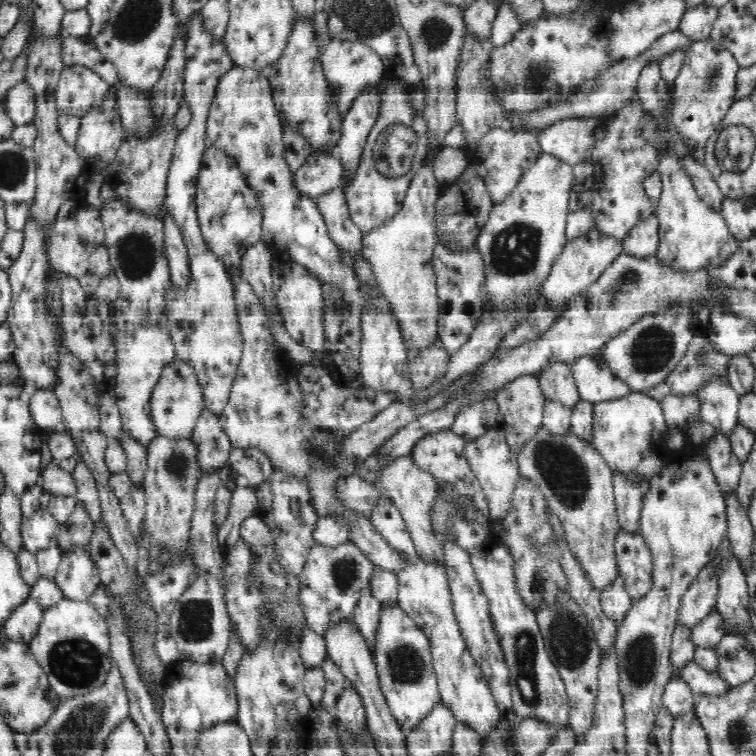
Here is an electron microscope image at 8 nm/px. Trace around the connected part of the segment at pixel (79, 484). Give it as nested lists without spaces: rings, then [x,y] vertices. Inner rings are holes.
[[[77,452],[74,457],[76,457],[76,468],[71,475],[76,483],[76,500],[86,509],[94,524],[100,523],[103,518],[102,504],[99,500],[96,479]]]

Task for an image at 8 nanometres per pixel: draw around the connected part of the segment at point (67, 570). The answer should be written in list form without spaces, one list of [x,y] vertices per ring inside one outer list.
[[[70,548],[62,555],[56,577],[53,579],[64,599],[87,601],[101,584],[100,569],[94,563],[88,548]]]

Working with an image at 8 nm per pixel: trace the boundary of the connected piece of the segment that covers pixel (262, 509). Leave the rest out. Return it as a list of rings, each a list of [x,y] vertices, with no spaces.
[[[272,468],[270,478],[264,480],[260,487],[257,487],[258,516],[266,527],[270,529],[273,541],[277,542],[276,548],[280,549],[281,561],[284,568],[295,576],[299,576],[304,569],[307,557],[311,552],[314,543],[314,530],[319,517],[315,515],[311,507],[311,500],[308,500],[307,483],[302,478],[288,478],[282,471]]]

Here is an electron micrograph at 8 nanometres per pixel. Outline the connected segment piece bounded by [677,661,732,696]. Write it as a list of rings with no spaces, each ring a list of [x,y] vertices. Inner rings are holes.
[[[690,661],[680,670],[677,678],[684,679],[688,686],[699,695],[723,695],[730,692],[732,688],[727,686],[727,682],[720,678],[717,672],[708,672],[700,665]]]

